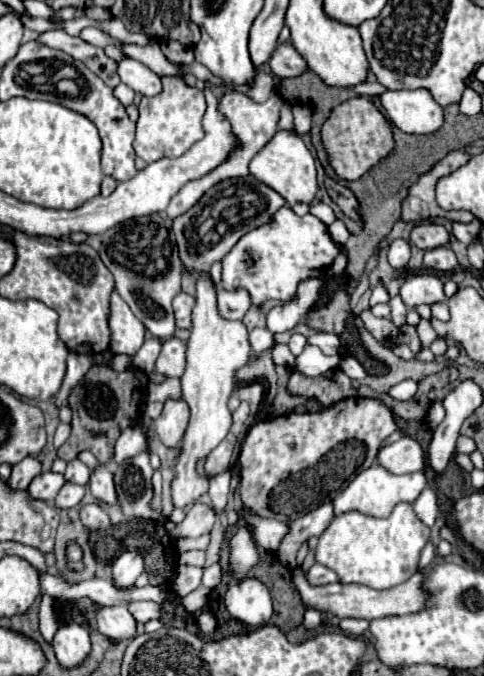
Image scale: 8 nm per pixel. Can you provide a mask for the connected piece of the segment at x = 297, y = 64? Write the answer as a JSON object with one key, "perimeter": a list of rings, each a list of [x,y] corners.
{"perimeter":[[[291,42],[279,44],[279,46],[275,48],[275,52],[271,54],[271,58],[269,58],[267,64],[269,64],[271,72],[273,72],[275,76],[279,76],[279,78],[297,76],[297,74],[301,74],[301,72],[307,68],[305,60],[301,58],[301,54],[297,54],[297,50],[293,48]]]}

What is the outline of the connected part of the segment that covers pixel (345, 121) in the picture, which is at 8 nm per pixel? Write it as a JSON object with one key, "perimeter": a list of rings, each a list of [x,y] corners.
{"perimeter":[[[357,96],[339,104],[321,128],[323,148],[327,152],[329,164],[343,180],[359,180],[371,166],[385,158],[393,150],[391,122],[375,108],[369,98]]]}

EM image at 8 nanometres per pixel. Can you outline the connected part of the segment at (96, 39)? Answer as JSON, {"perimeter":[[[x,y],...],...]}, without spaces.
{"perimeter":[[[83,28],[81,30],[81,38],[85,42],[89,42],[93,46],[101,46],[101,48],[107,46],[107,44],[111,44],[111,38],[107,34],[103,34],[101,30],[97,30],[97,28]]]}

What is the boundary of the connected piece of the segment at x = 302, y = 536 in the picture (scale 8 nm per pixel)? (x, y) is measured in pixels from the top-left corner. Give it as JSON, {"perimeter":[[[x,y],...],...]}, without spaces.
{"perimeter":[[[323,504],[317,510],[289,522],[289,532],[283,536],[279,548],[277,548],[277,558],[283,566],[287,568],[295,568],[295,556],[297,550],[303,546],[303,542],[307,542],[311,536],[319,536],[327,524],[333,518],[333,506],[331,504]]]}

